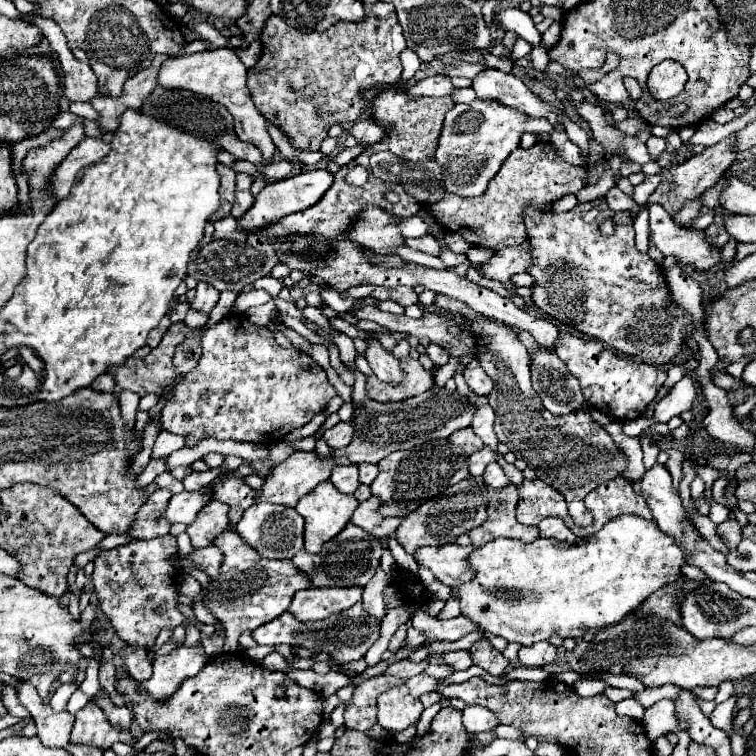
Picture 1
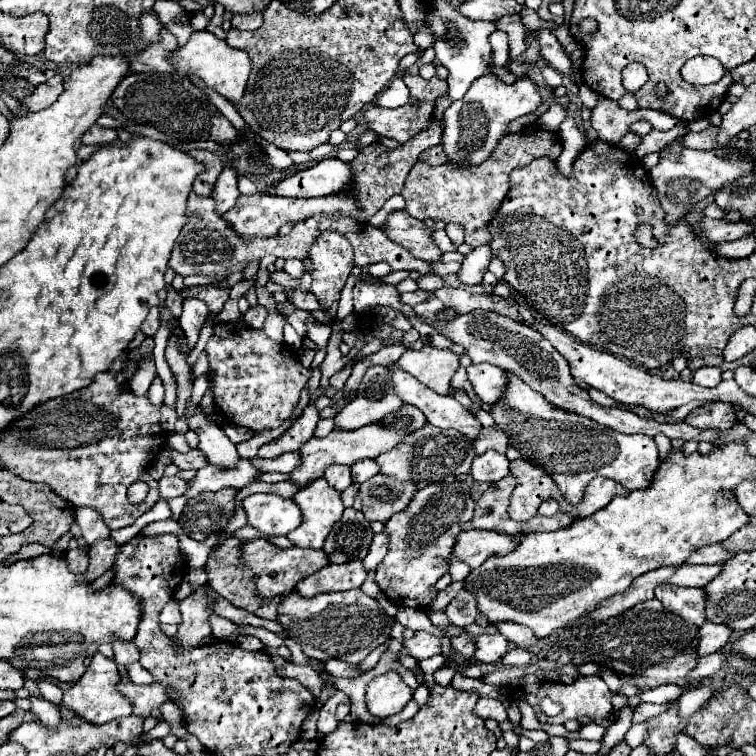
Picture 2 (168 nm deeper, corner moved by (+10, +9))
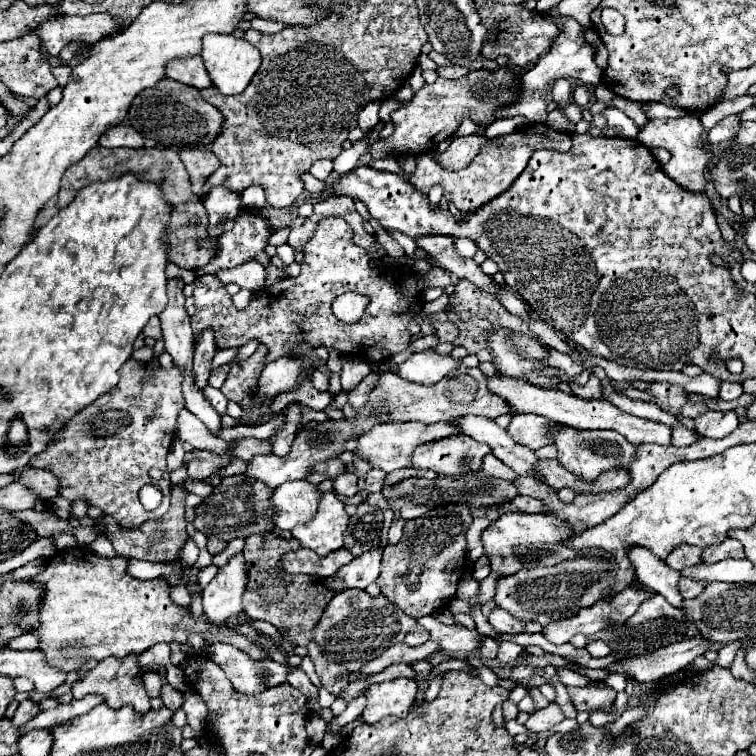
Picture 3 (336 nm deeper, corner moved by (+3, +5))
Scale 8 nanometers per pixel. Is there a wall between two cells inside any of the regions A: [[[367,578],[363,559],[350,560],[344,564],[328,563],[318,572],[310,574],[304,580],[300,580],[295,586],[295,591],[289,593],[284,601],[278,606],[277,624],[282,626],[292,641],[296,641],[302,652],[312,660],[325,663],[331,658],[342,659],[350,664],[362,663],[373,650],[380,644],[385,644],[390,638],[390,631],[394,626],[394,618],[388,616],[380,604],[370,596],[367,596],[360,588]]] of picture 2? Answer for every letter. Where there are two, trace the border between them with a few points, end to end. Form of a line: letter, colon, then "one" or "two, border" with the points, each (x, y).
A: two, border (359, 589), (321, 591), (309, 597), (294, 591)

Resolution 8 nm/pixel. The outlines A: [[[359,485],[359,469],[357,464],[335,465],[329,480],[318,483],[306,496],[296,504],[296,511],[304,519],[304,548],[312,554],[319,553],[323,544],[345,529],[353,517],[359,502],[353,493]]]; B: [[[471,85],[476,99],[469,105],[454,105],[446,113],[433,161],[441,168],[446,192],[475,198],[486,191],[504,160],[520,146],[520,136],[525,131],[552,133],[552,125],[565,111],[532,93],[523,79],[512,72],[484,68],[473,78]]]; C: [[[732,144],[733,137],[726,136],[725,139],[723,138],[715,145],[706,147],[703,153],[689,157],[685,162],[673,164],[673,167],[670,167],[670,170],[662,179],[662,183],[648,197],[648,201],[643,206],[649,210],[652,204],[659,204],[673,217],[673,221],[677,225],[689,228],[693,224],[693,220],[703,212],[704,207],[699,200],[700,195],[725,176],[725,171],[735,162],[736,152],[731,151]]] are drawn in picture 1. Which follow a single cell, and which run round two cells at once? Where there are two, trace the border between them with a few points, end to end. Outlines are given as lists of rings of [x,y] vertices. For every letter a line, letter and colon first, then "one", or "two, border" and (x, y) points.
A: two, border (329, 479), (342, 492), (352, 494)
B: two, border (476, 98), (495, 100), (530, 116), (545, 118), (551, 125)
C: two, border (698, 198), (688, 200), (673, 217)

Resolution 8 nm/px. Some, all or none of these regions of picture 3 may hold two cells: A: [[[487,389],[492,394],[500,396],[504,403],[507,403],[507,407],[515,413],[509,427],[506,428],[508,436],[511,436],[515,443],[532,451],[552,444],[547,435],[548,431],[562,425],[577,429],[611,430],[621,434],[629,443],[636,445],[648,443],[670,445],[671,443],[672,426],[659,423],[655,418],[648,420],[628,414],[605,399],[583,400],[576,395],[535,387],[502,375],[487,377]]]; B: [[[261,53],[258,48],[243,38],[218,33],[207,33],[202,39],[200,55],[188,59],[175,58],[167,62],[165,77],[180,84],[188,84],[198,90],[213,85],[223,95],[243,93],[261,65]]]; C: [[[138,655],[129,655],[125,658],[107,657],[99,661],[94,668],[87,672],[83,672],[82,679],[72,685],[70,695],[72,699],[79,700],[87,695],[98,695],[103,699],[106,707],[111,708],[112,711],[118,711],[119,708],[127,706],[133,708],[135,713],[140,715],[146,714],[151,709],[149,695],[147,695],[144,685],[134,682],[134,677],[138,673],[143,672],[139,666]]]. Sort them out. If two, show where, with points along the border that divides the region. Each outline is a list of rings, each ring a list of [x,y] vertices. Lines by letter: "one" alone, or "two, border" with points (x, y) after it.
A: two, border (515, 414), (537, 413), (562, 424)
B: two, border (200, 54), (203, 66), (212, 84)
C: one

